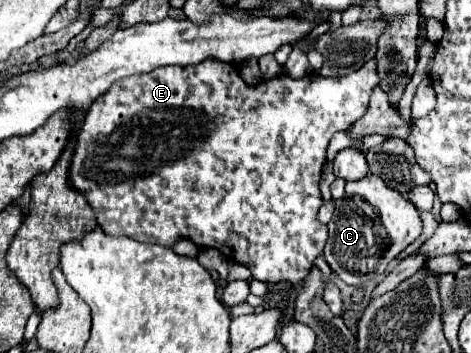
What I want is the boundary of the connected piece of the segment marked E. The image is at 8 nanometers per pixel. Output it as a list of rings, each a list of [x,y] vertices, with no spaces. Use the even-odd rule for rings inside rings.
[[[205,59],[197,65],[187,67],[159,67],[151,73],[141,73],[135,77],[125,77],[115,81],[107,93],[103,93],[99,99],[93,101],[93,105],[87,111],[87,117],[83,121],[81,131],[77,133],[77,145],[69,163],[69,185],[85,195],[89,207],[95,211],[97,225],[103,229],[105,235],[125,235],[141,243],[157,243],[163,247],[173,247],[179,239],[189,239],[197,247],[209,247],[217,249],[227,261],[237,261],[245,265],[253,279],[265,281],[265,283],[277,283],[277,281],[291,281],[299,283],[307,277],[313,259],[321,255],[323,245],[327,241],[327,229],[317,221],[317,211],[321,207],[321,193],[319,193],[319,179],[321,169],[325,165],[325,151],[329,145],[329,139],[351,125],[351,121],[359,119],[367,111],[367,101],[371,97],[373,87],[379,83],[377,75],[377,61],[367,61],[359,71],[345,75],[345,77],[321,77],[317,73],[307,75],[303,79],[291,79],[287,75],[281,75],[271,81],[261,81],[257,87],[245,85],[235,65],[227,65],[223,61]]]

